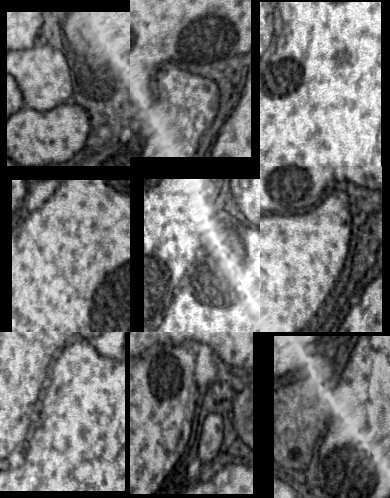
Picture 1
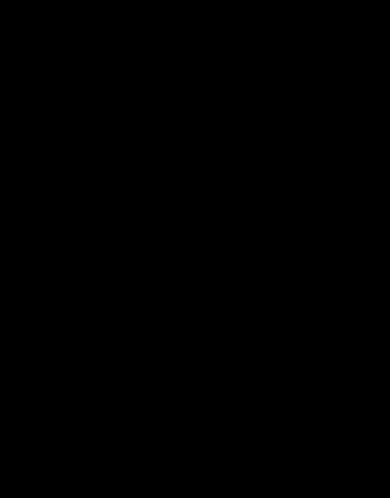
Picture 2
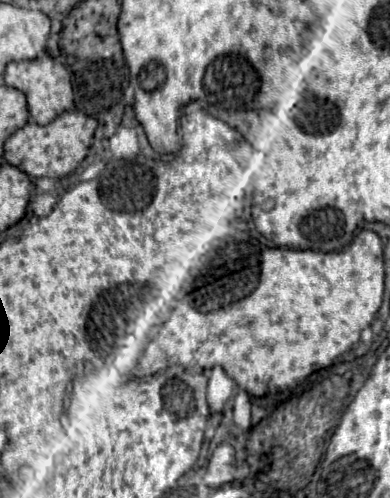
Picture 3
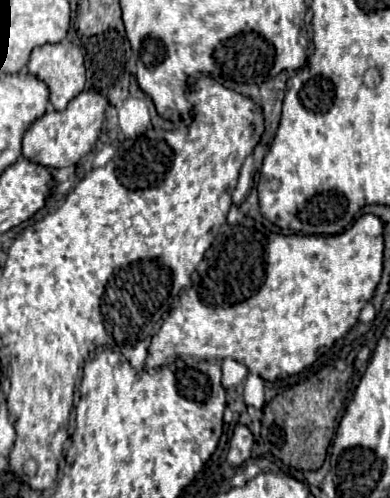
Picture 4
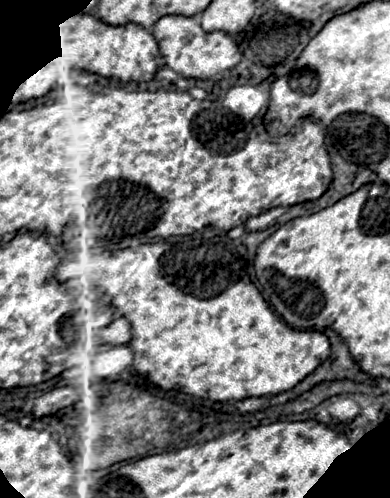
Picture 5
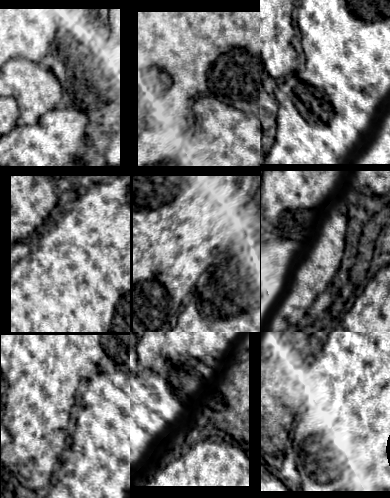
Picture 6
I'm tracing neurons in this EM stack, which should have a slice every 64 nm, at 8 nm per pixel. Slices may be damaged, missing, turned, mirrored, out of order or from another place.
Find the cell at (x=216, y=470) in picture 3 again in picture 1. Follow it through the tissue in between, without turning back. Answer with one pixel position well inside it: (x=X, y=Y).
(x=211, y=441)

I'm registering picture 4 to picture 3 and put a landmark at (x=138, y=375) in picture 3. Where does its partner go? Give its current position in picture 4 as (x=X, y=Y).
(x=147, y=363)

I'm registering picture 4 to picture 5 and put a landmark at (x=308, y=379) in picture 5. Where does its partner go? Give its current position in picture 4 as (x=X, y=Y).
(x=387, y=258)

